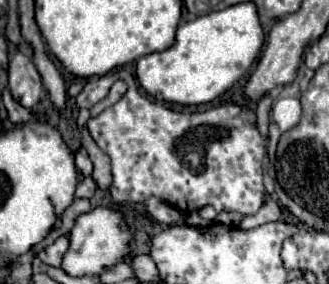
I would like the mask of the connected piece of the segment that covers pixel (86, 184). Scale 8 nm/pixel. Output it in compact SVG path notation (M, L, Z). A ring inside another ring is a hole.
M92 177L84 178L77 185L75 197L90 199L97 188L97 185Z

